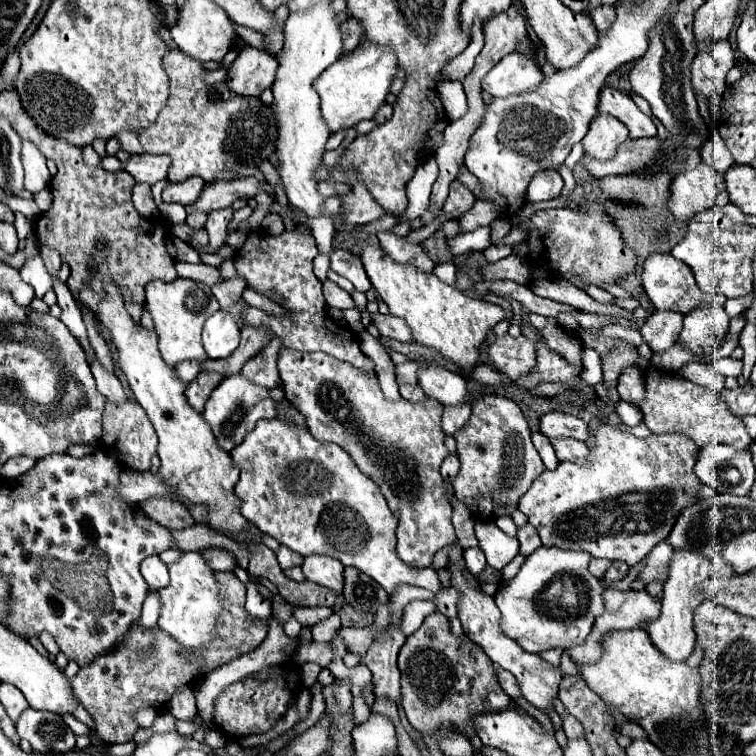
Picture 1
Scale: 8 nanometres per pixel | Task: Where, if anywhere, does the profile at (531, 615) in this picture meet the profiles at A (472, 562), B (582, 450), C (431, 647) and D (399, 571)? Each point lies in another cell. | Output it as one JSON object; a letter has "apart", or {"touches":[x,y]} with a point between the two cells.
{"A":"apart","B":"apart","C":"apart","D":"apart"}

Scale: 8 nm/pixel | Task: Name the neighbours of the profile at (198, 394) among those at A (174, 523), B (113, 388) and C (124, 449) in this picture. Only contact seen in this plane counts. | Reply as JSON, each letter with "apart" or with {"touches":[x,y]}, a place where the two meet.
{"A":"apart","B":"apart","C":"apart"}

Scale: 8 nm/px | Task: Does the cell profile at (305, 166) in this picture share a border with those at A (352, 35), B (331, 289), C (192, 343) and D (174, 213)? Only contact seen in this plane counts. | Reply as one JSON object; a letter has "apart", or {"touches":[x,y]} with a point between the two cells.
{"A":{"touches":[341,37]},"B":"apart","C":"apart","D":"apart"}

